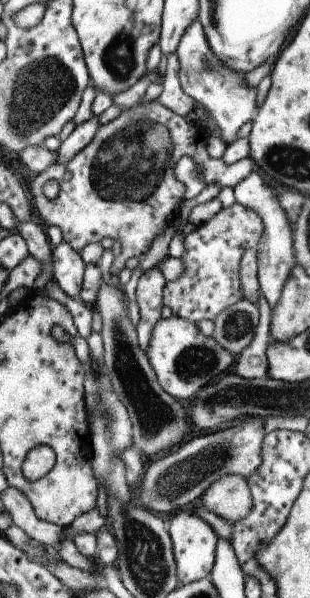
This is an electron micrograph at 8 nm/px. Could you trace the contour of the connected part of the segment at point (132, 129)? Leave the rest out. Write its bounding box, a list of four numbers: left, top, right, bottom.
[31,102,253,280]

